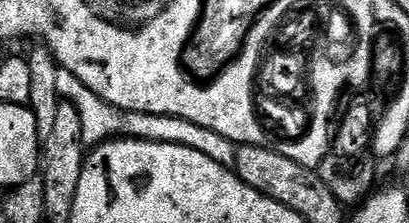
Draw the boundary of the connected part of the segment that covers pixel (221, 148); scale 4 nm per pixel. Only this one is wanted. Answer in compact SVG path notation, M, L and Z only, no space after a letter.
M60 69L57 73L57 93L65 103L72 103L74 109L82 119L82 141L85 148L95 149L101 143L110 139L127 137L130 139L144 139L150 143L173 143L190 149L198 149L198 153L206 153L210 161L218 161L218 165L231 168L236 162L237 144L232 140L222 137L205 127L194 125L185 119L176 119L173 115L151 115L150 113L138 113L137 111L120 111L117 107L111 107L100 95L95 95L74 73Z

